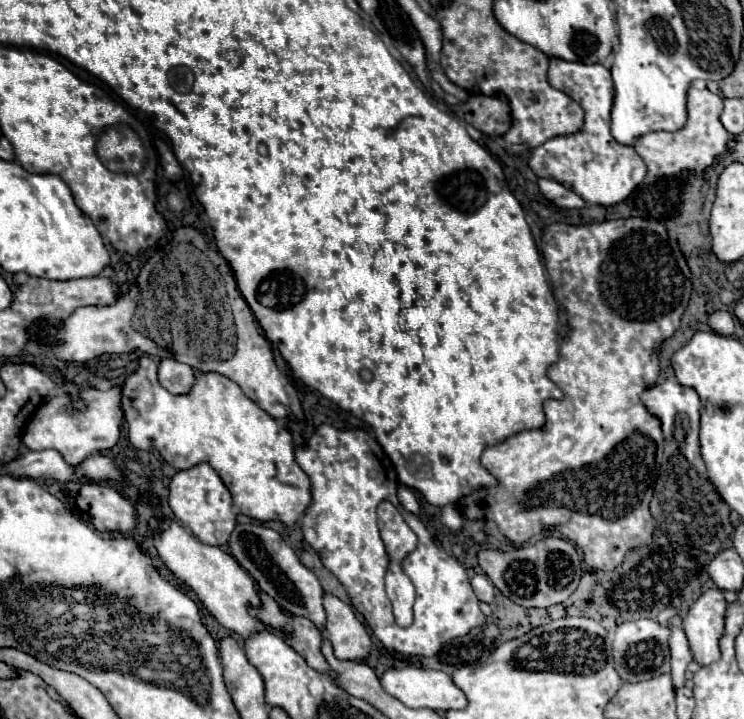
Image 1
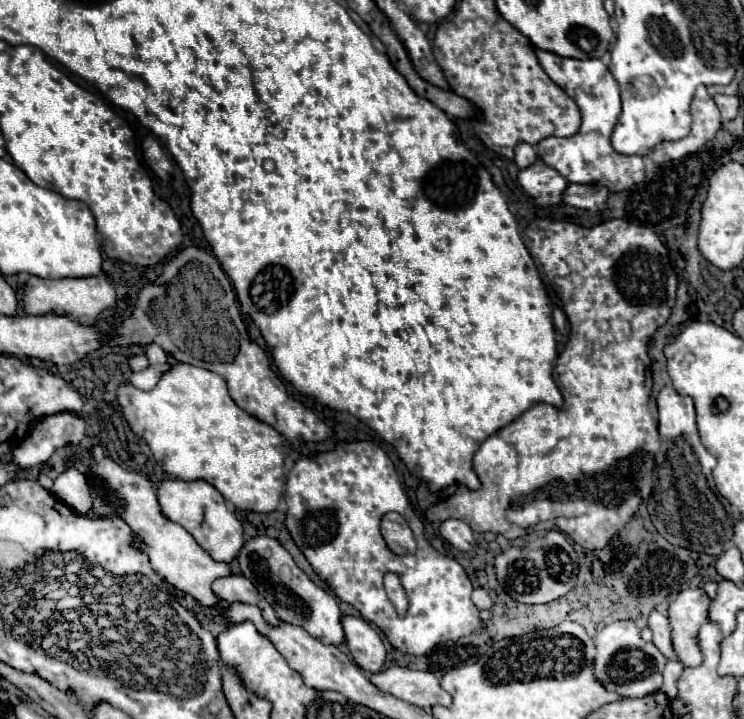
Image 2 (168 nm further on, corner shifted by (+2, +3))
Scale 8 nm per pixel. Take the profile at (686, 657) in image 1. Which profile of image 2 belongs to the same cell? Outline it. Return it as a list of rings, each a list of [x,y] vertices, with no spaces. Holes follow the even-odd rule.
[[[651,611],[649,613],[649,619],[647,619],[647,625],[653,633],[653,643],[655,647],[669,659],[677,659],[675,651],[673,651],[673,645],[671,645],[671,627],[669,627],[669,621],[663,613],[659,611]]]

